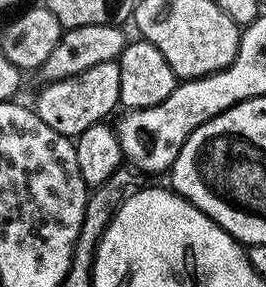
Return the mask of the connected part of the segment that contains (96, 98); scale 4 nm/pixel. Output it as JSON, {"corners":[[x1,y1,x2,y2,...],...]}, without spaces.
{"corners":[[117,62,96,64,96,68,88,68,71,78,61,78,58,82,48,82,41,87,38,99,32,102,32,108,56,132,65,138,77,139,88,128,96,123,109,119,114,109,119,109,120,103,120,68]]}

